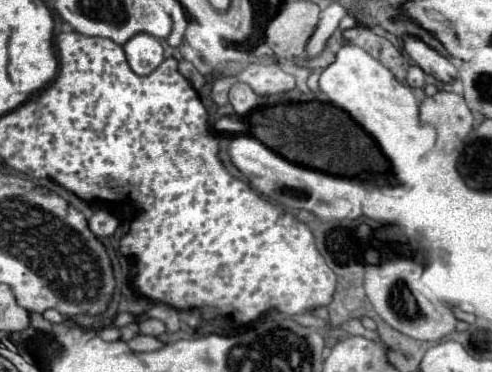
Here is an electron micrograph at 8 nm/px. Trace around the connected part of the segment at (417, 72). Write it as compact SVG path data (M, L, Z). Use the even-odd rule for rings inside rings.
M410 66L406 82L408 82L412 88L424 88L424 72L422 72L422 68Z

